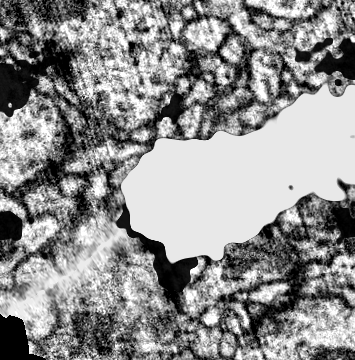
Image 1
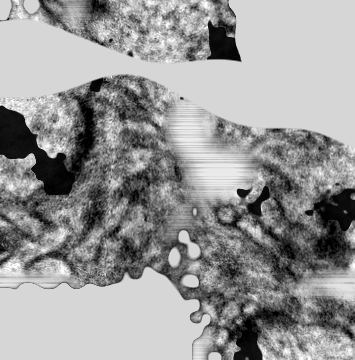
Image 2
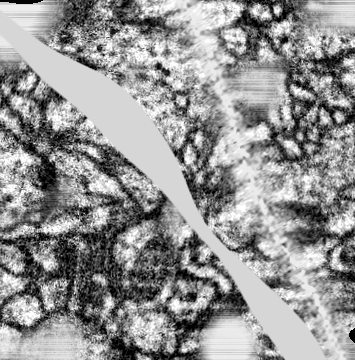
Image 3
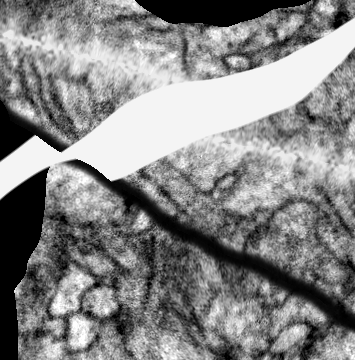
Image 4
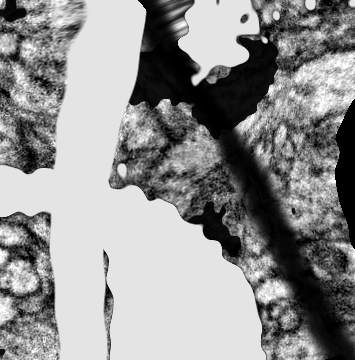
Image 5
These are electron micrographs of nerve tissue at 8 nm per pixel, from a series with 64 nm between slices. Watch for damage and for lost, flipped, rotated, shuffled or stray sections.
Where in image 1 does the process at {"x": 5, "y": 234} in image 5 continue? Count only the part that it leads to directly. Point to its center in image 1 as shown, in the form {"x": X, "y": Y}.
{"x": 1, "y": 203}

